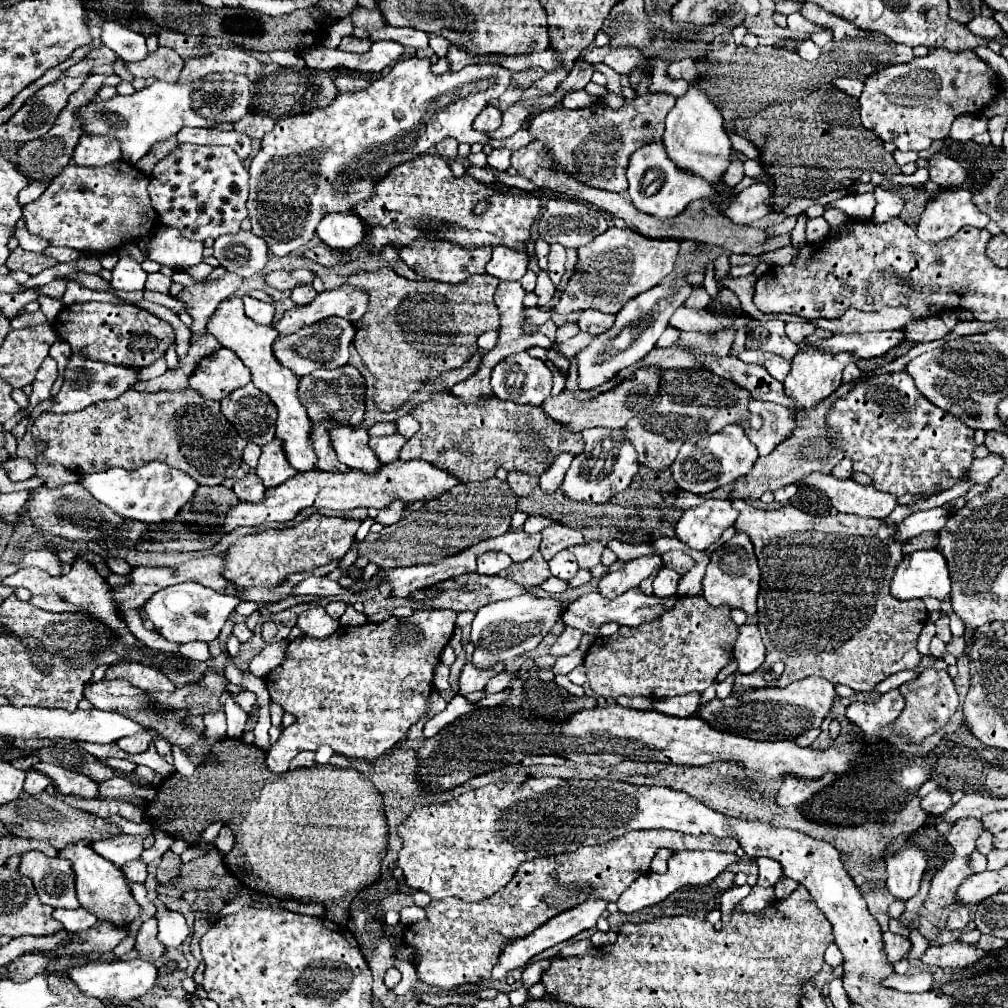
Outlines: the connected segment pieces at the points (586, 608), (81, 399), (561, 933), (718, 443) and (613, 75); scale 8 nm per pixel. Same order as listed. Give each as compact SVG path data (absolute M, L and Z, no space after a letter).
M632 588L632 590L624 592L618 598L604 598L600 592L590 592L590 594L580 596L572 604L568 604L568 608L566 608L564 616L562 616L562 622L564 622L564 626L578 628L578 630L588 632L592 636L598 636L598 628L604 622L610 622L610 620L614 620L614 622L618 622L622 626L640 626L640 624L646 624L646 622L654 622L666 612L664 604L666 604L666 598L658 598L654 594L646 596L642 592L642 588Z
M72 354L66 366L64 384L54 398L54 406L48 408L46 412L68 414L68 412L84 410L90 404L100 400L116 400L116 396L126 392L136 382L138 382L138 370L124 370L124 366L104 366L102 362L92 362L92 360L80 358L80 354Z
M604 900L584 902L584 904L580 904L578 908L572 908L572 910L568 910L568 912L558 914L556 918L550 918L544 926L540 926L540 928L534 930L532 934L508 942L508 944L504 946L504 952L500 952L500 960L498 960L498 964L494 966L494 970L492 970L492 978L494 978L494 980L500 980L506 972L526 966L528 960L532 960L536 954L544 952L546 948L550 948L550 946L554 946L554 944L560 944L560 942L564 942L564 940L570 940L572 936L580 934L582 930L590 930L590 928L594 928L596 922L598 922L598 918L602 916L602 912L604 912L606 908L608 908L608 902L604 902Z
M726 426L720 434L706 436L698 444L684 444L670 470L682 490L694 494L708 494L720 486L732 484L738 478L746 476L754 466L756 458L758 458L758 450L748 440L744 430L740 426Z
M594 64L594 70L602 72L608 80L608 88L624 98L622 90L620 90L620 76L612 68L608 68L606 64Z

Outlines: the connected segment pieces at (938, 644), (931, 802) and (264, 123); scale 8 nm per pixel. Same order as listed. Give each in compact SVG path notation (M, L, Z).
M934 636L930 642L930 654L932 654L932 658L942 658L946 664L956 664L956 658L952 658L946 652L946 644L938 636Z
M936 788L934 792L930 792L930 794L928 794L926 798L922 798L922 802L920 802L920 808L922 808L926 814L944 814L950 806L952 806L952 796L950 796L950 792L940 790L940 788Z
M250 112L246 118L242 118L240 122L234 124L234 130L236 132L244 132L250 138L262 140L262 136L268 134L270 130L274 130L274 126L276 126L276 120L274 118L270 118L266 114L252 114Z

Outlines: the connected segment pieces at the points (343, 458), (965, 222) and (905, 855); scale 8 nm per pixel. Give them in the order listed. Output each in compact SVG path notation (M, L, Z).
M334 426L332 430L332 446L342 464L352 470L364 474L376 474L380 470L380 462L374 450L368 446L368 432L352 426Z
M948 188L928 200L916 232L924 242L940 242L954 236L962 226L986 228L988 222L990 218L972 204L972 194L968 190Z
M910 844L900 854L886 858L886 870L888 870L886 888L896 900L906 902L918 894L920 880L928 866L928 856L930 856L928 852Z

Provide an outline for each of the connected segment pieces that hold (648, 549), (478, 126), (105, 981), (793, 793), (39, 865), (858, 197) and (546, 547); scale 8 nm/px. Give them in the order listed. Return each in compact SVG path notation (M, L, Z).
M611 540L607 547L625 562L645 555L658 555L651 543L627 544L617 540Z
M486 106L480 116L474 120L474 130L480 130L484 134L488 132L494 132L498 126L500 126L500 120L502 120L502 112L494 106Z
M114 960L114 962L88 962L78 968L70 968L68 976L72 982L88 996L108 1000L108 998L120 998L120 1000L132 1000L144 996L156 982L158 968L146 960Z
M784 778L782 786L776 794L776 804L782 806L782 808L792 806L792 804L802 804L814 792L822 790L830 782L832 782L832 778L820 778L820 782L796 782L792 778Z
M26 852L20 858L20 874L32 880L44 904L52 908L78 908L74 874L68 862L36 852Z
M848 194L840 200L834 202L836 208L844 210L850 218L860 218L860 220L866 220L866 218L872 218L872 212L874 212L874 206L876 206L876 200L874 200L874 194Z
M554 522L550 528L546 528L542 532L542 536L544 538L542 538L540 552L542 552L544 560L552 560L554 554L558 554L560 550L584 544L584 536L580 530L572 530L564 524L558 524L558 522Z

